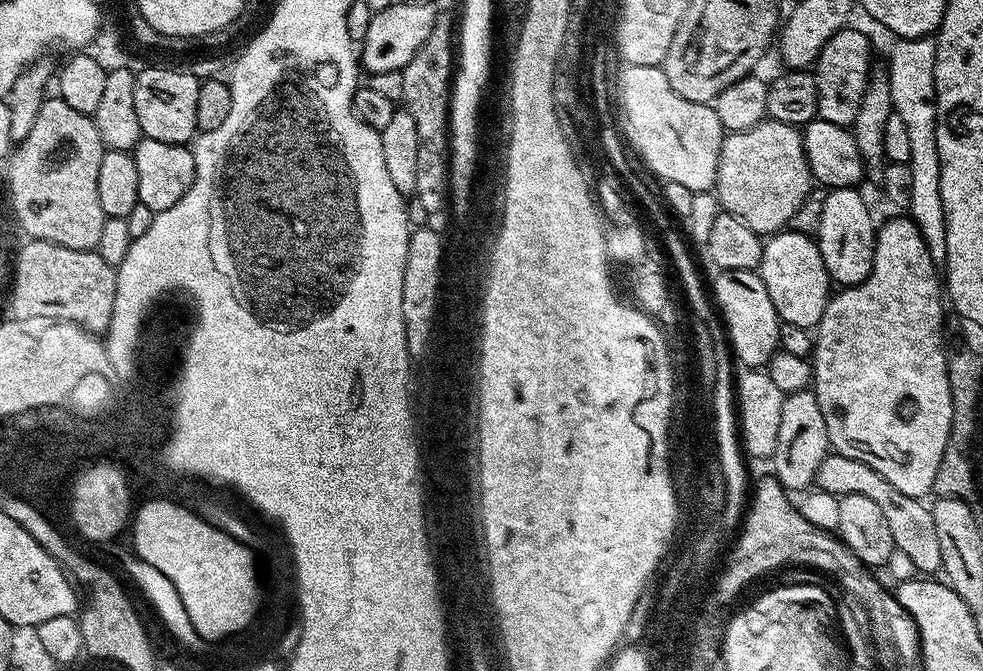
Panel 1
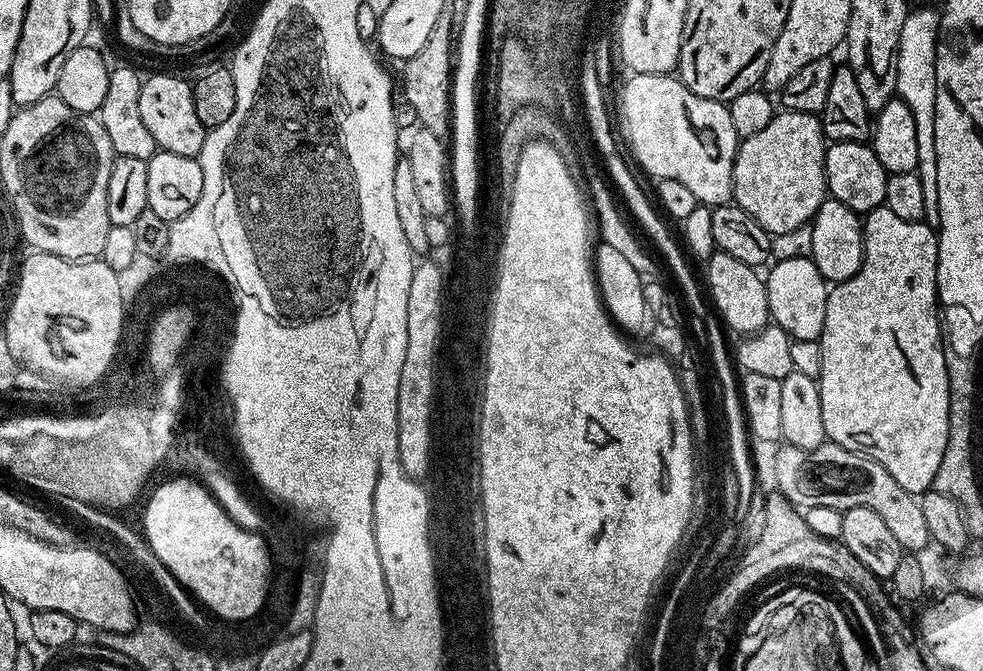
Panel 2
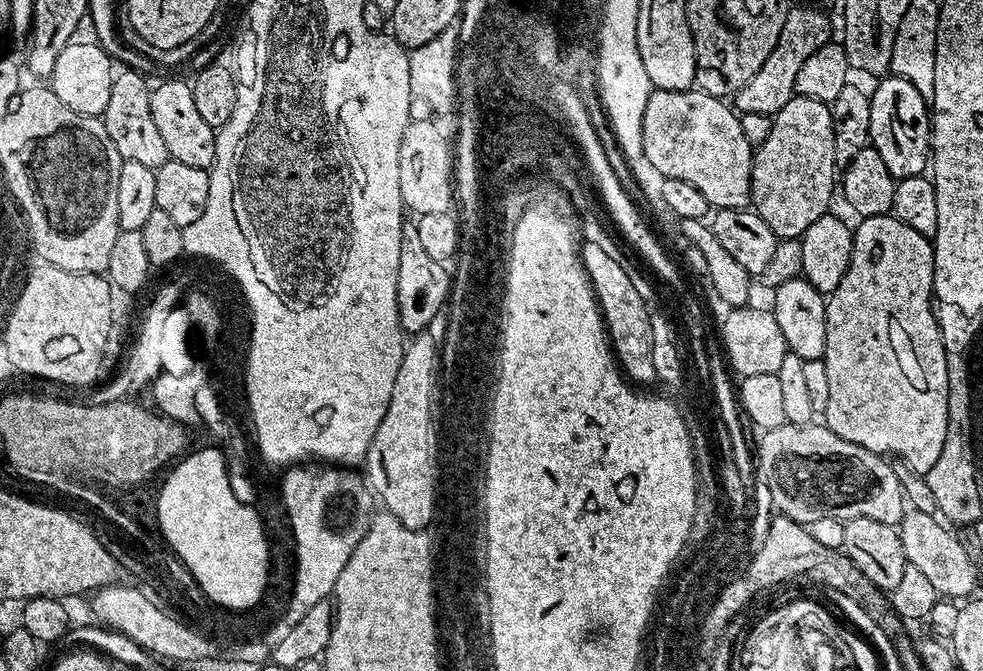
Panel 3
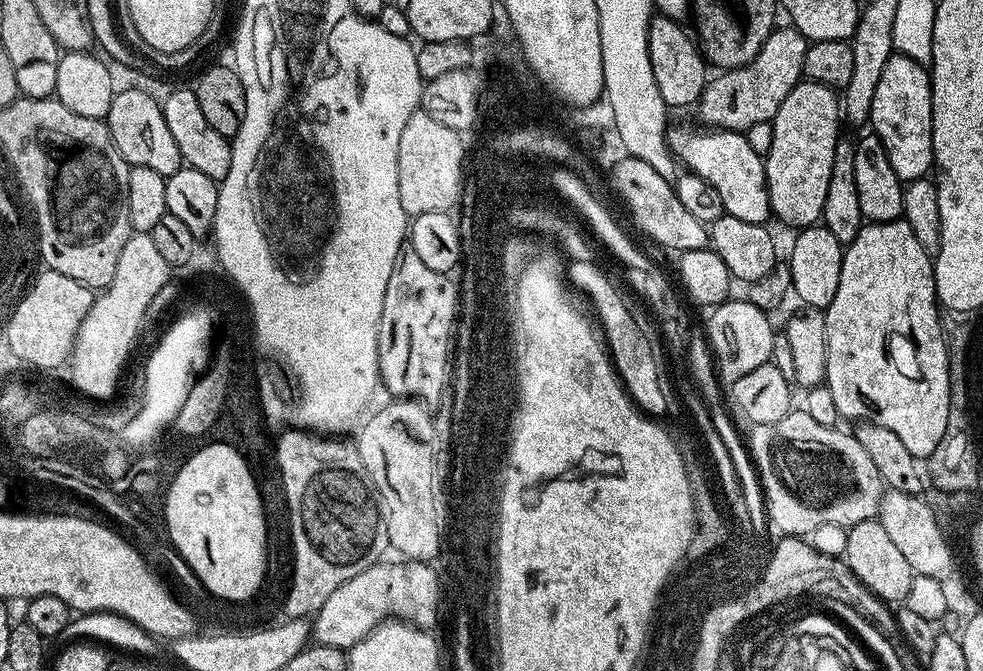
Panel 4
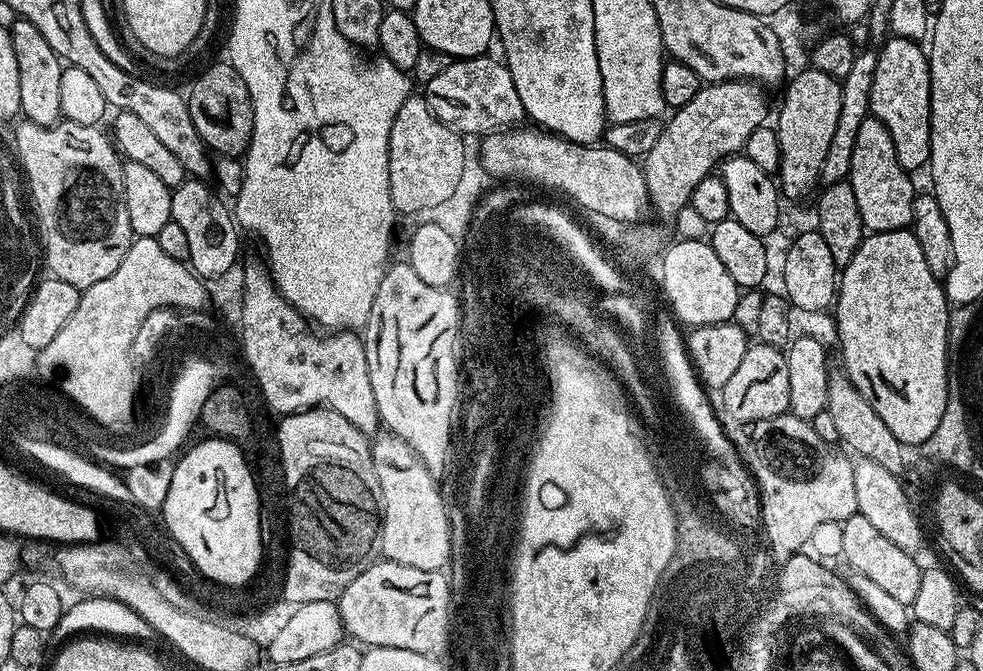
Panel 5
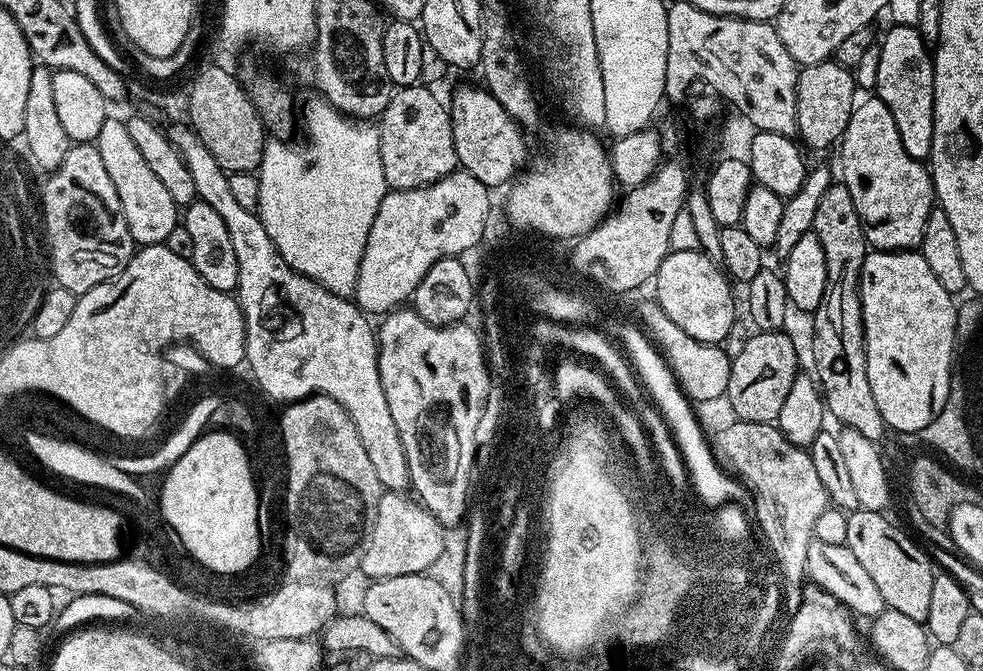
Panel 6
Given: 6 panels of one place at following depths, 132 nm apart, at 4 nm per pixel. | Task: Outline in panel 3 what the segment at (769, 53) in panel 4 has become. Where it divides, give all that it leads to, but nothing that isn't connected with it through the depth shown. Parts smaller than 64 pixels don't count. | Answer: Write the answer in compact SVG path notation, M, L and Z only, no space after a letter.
M792 6L786 14L786 22L782 25L781 37L778 38L777 45L762 63L758 72L744 86L736 91L734 95L734 108L737 113L743 114L766 114L775 116L786 102L790 102L796 95L794 90L794 77L798 75L798 69L802 67L802 62L818 50L818 46L829 43L833 39L832 24L828 21L828 16L820 8L798 8Z

